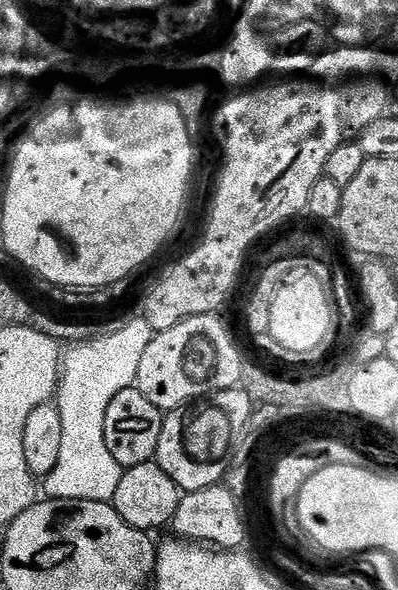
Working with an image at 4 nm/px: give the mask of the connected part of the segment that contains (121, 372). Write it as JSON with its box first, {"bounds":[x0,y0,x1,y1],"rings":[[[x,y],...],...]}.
{"bounds":[43,318,153,501],"rings":[[[136,318],[126,323],[115,334],[107,338],[80,341],[64,353],[61,362],[61,382],[57,385],[55,403],[59,410],[59,418],[63,418],[63,447],[59,450],[59,462],[55,462],[55,470],[44,477],[43,492],[50,500],[104,500],[112,501],[115,490],[119,487],[119,478],[123,469],[115,458],[111,458],[111,450],[107,450],[105,441],[105,419],[107,406],[111,406],[111,398],[123,390],[134,387],[139,374],[139,358],[143,358],[143,350],[153,341],[151,326],[143,318]]]}

